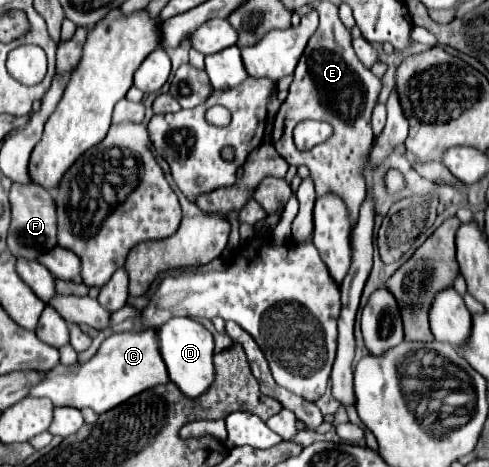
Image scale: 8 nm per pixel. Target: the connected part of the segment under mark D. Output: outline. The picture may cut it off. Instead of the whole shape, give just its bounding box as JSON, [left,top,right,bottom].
[159,318,215,398]

